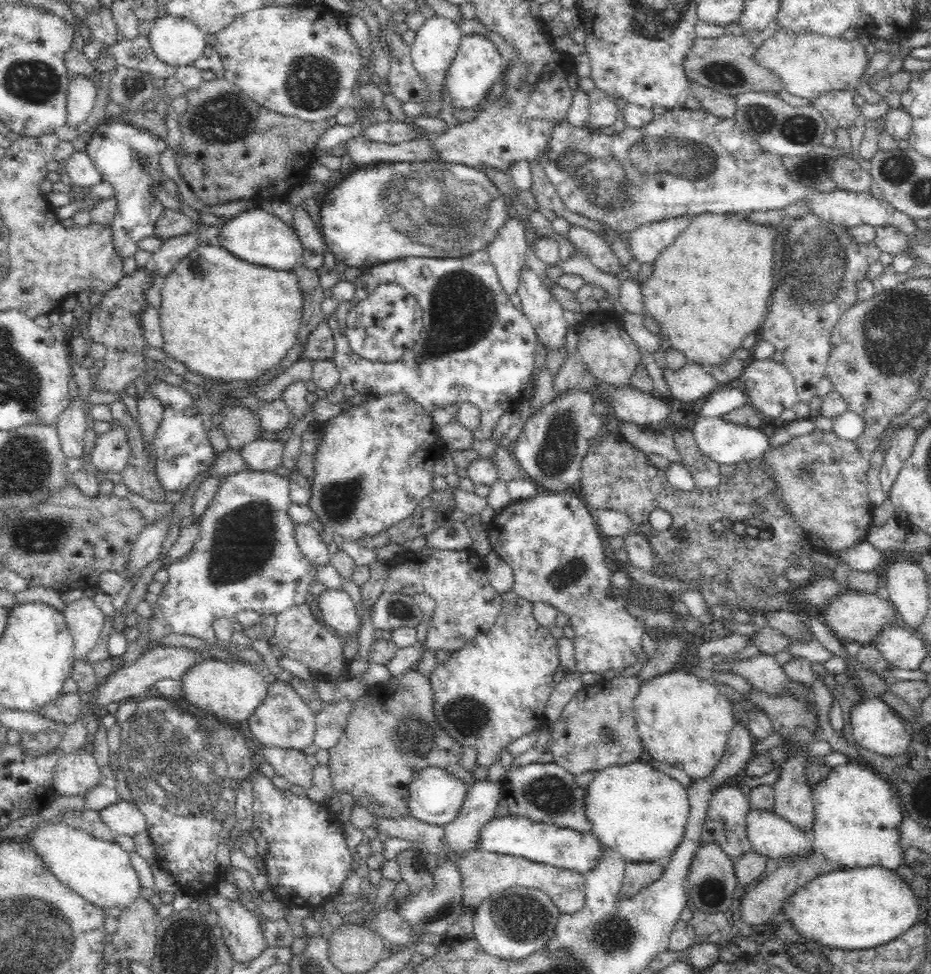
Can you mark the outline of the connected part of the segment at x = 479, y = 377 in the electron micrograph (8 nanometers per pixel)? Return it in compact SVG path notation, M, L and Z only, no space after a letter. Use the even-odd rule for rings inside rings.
M487 249L477 250L466 258L406 257L367 267L361 279L354 279L355 295L348 302L341 302L327 318L334 339L335 365L338 367L341 386L352 386L356 394L378 395L405 392L422 409L432 412L437 408L470 402L482 412L482 424L474 429L473 437L489 440L492 428L500 416L515 408L528 386L534 368L537 334L529 318L514 307L509 296L502 291L500 279L489 259ZM382 283L396 283L416 299L422 311L422 332L412 348L395 362L369 361L357 355L345 335L348 310Z

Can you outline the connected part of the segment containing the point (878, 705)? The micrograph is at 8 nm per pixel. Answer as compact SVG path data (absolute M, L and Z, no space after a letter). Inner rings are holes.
M864 697L859 704L854 704L850 723L853 737L864 752L878 752L884 756L896 756L896 754L906 752L906 748L912 740L905 718L902 718L894 707L878 697Z

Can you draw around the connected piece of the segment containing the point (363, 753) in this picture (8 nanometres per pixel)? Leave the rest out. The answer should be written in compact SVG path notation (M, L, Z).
M412 668L402 675L390 677L386 683L369 688L364 698L354 701L340 742L329 750L328 765L333 790L352 794L355 802L365 806L376 817L398 818L411 815L409 784L416 773L427 766L444 768L466 784L473 784L474 777L458 766L462 746L442 730L432 713L433 699L434 694L428 677Z

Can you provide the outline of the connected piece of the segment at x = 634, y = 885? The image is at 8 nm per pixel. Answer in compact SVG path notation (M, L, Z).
M665 861L628 862L622 881L622 895L634 897L640 890L658 880L664 872Z

